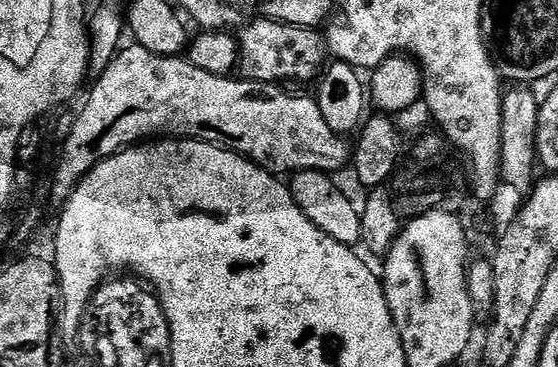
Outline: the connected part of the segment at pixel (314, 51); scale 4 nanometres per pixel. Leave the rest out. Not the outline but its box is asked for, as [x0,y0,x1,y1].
[239,16,327,84]

